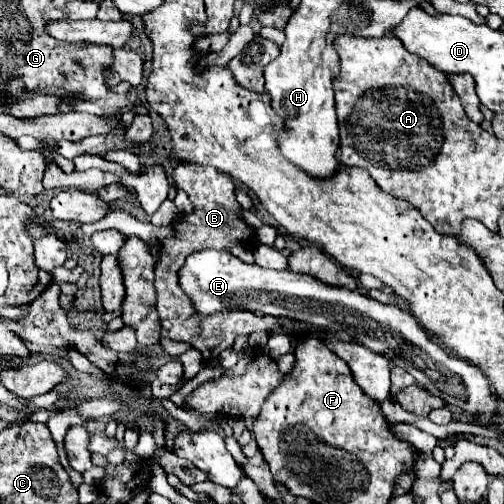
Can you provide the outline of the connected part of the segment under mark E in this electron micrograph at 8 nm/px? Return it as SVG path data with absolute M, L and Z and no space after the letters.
M214 249L196 251L186 257L186 265L180 269L180 285L184 293L192 297L192 303L202 317L220 309L244 309L262 311L264 315L274 317L290 317L302 323L348 333L370 351L390 359L394 365L410 369L410 375L418 385L422 385L430 395L444 399L448 405L468 411L476 425L488 427L496 423L498 399L492 393L488 377L470 363L446 353L442 345L428 337L424 327L408 309L378 303L358 289L350 291L346 287L326 285L312 275L246 265L230 251Z

